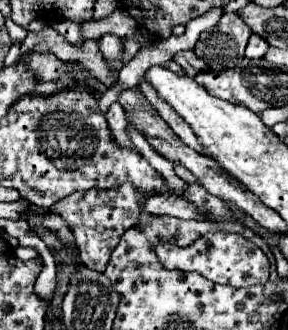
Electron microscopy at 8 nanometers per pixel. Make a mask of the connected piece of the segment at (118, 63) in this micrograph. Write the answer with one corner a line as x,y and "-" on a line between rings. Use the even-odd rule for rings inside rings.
114,34
102,36
100,38
100,50
102,50
102,54
104,54
104,58
106,58
106,62
110,66
114,66
116,70
122,68
122,60
120,60
120,56
122,56
122,42
120,42
118,36
114,36

